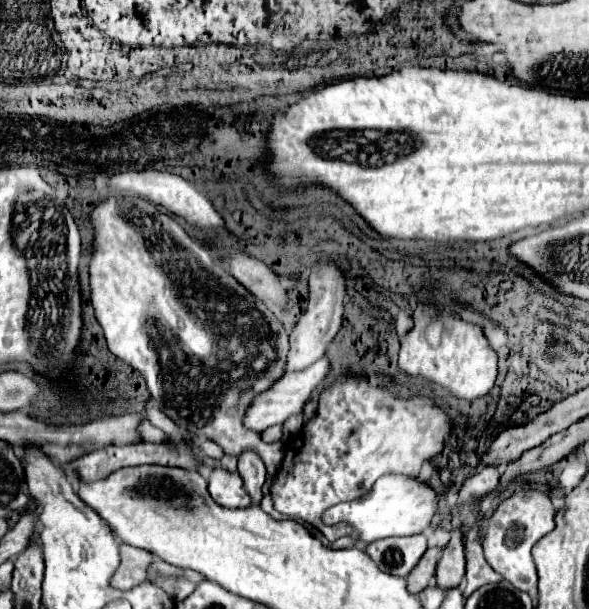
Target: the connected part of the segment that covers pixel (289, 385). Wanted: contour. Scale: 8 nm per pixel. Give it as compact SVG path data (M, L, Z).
M323 357L319 359L317 363L313 363L311 367L303 369L303 371L295 371L295 373L283 373L281 379L277 379L267 391L263 391L263 395L257 395L249 409L247 409L247 415L243 417L243 425L251 431L257 431L261 433L263 429L275 425L275 423L285 423L285 419L289 415L295 415L295 413L301 413L303 411L303 403L307 401L309 393L319 385L319 381L323 381L323 377L329 373L329 359Z

